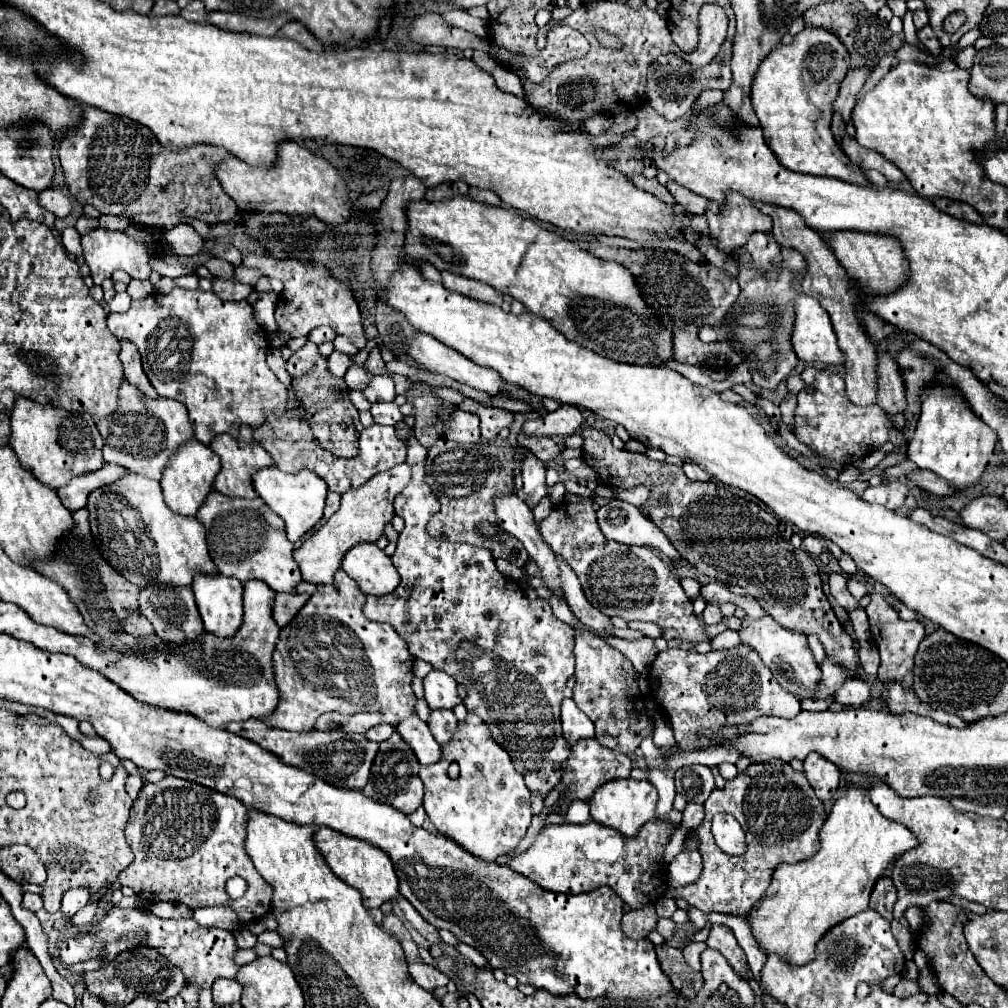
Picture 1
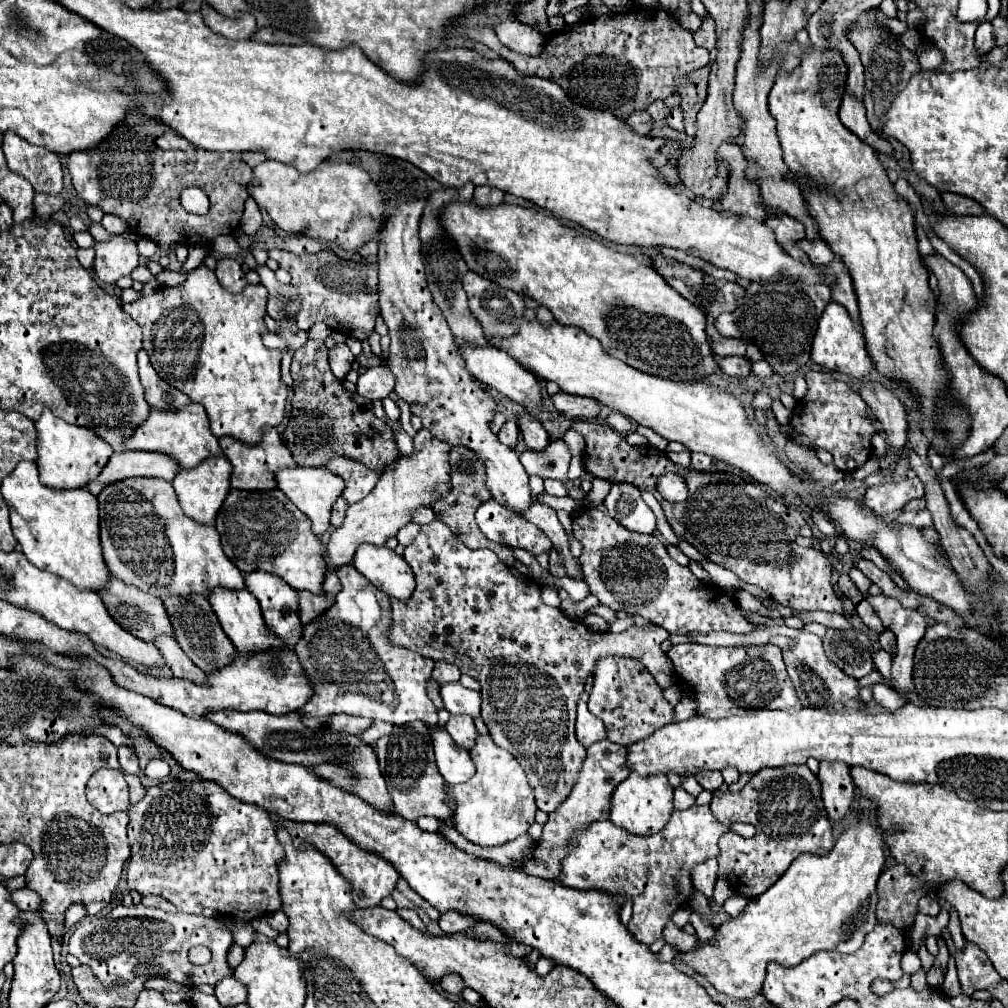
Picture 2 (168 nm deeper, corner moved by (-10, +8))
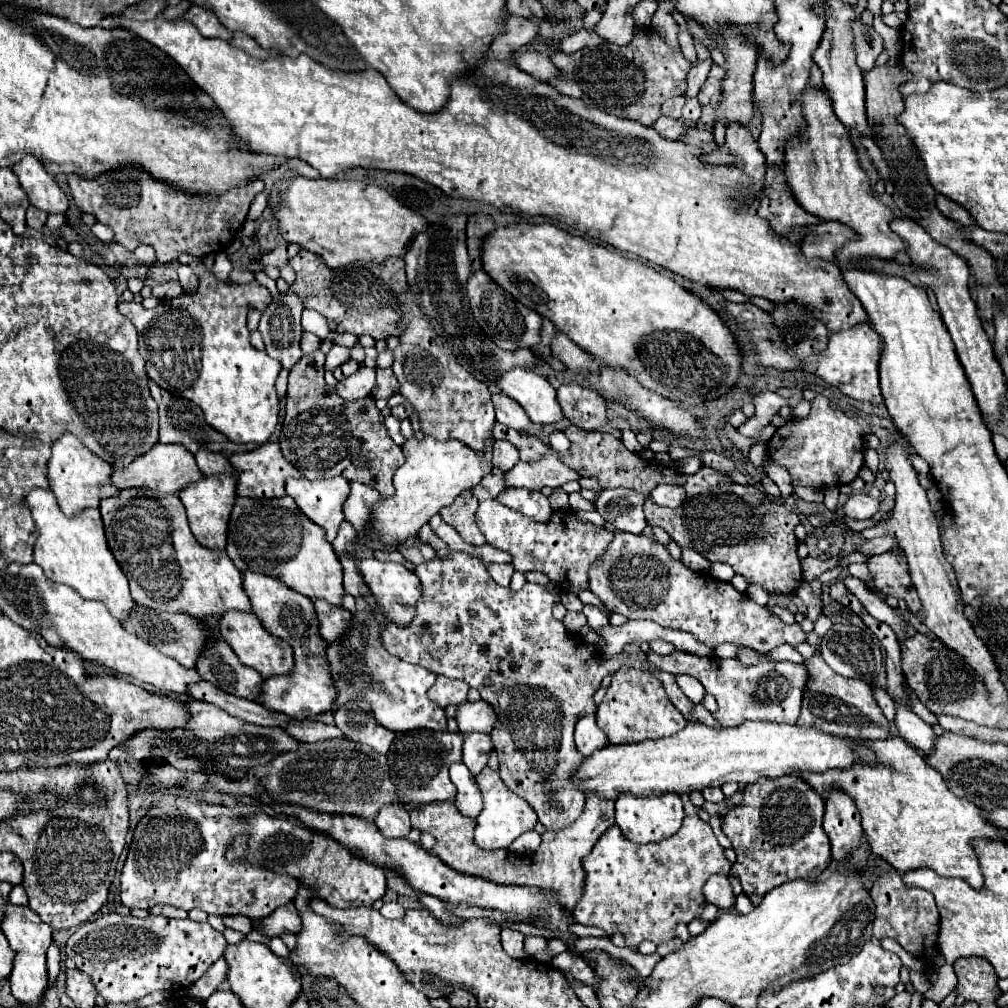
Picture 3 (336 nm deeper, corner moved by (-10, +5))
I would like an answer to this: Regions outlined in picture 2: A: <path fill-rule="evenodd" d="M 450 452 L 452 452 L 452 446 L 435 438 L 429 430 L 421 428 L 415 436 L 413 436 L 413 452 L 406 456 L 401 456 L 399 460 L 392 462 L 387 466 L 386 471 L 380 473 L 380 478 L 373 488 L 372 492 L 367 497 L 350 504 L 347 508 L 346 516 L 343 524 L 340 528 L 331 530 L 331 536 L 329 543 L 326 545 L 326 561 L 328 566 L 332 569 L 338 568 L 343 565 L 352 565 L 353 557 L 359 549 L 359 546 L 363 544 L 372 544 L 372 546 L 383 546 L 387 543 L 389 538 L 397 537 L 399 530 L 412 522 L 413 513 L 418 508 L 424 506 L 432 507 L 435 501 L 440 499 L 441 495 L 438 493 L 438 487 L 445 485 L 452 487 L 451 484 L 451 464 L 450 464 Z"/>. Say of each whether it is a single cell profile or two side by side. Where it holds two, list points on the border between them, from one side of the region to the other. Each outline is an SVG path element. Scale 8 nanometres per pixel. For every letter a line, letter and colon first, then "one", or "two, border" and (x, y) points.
A: one

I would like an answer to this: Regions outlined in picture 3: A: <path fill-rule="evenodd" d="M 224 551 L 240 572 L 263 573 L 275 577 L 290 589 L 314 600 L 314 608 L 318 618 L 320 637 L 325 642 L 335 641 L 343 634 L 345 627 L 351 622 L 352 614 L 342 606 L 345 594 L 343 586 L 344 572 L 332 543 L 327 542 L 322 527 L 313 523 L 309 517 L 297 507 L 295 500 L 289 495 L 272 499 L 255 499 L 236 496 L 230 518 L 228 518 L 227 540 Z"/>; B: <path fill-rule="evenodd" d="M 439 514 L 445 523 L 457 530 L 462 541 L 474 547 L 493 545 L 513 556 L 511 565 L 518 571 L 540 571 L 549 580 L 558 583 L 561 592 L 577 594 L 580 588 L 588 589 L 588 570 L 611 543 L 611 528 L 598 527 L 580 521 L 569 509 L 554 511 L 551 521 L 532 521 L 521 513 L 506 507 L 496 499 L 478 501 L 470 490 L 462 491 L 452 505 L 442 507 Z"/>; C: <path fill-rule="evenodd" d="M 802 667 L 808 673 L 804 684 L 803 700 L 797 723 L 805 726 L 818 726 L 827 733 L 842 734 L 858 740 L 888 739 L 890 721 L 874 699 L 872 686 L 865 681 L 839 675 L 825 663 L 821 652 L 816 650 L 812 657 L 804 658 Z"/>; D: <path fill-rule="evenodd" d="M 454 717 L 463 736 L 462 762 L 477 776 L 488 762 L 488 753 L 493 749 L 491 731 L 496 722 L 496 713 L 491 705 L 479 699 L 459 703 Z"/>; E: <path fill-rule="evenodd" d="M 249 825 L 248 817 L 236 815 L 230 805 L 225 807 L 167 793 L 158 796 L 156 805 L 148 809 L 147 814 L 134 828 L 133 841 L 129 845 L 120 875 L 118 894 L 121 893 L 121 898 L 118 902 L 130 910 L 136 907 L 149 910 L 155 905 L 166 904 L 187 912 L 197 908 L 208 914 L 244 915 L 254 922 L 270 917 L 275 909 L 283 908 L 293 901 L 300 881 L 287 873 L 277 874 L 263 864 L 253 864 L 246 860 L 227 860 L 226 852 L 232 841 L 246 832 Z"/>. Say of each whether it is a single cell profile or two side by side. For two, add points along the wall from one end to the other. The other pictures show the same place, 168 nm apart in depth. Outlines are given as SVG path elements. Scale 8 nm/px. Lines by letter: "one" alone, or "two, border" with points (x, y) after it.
A: two, border (314, 600), (320, 598), (331, 604), (341, 606)
B: two, border (479, 501), (474, 512), (474, 521), (488, 544)
C: one
D: two, border (461, 733), (463, 731), (478, 731), (489, 734)
E: one

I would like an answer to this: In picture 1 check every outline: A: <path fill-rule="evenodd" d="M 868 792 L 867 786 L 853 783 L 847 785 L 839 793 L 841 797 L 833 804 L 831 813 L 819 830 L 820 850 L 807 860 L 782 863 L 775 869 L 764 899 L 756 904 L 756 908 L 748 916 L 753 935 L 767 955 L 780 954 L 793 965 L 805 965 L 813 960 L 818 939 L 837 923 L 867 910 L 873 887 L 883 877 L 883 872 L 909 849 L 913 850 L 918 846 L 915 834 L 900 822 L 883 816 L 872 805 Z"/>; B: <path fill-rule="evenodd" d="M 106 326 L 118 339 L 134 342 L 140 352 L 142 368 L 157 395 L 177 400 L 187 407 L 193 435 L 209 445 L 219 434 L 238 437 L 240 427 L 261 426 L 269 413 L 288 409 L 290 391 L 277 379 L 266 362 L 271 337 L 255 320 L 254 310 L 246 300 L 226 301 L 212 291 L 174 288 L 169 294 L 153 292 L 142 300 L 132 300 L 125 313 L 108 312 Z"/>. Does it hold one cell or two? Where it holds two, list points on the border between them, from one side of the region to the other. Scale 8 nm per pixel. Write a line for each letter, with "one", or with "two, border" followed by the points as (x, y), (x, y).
A: one
B: one

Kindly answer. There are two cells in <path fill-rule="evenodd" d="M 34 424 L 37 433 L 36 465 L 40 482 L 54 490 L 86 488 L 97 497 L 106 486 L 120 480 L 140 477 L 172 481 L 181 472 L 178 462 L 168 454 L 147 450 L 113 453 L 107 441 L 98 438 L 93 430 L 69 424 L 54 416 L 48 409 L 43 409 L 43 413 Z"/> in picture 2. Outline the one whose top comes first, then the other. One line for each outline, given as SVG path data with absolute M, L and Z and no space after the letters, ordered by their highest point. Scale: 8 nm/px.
M43 409L43 413L40 415L40 418L34 421L34 424L37 433L36 465L40 474L40 482L51 489L76 490L86 488L87 484L101 474L101 471L111 459L111 455L114 454L107 441L98 438L97 433L93 432L93 430L69 424L62 418L54 416L51 410Z
M126 450L114 453L101 474L86 489L95 497L110 484L129 478L160 478L172 481L181 472L175 459L160 452L147 450Z

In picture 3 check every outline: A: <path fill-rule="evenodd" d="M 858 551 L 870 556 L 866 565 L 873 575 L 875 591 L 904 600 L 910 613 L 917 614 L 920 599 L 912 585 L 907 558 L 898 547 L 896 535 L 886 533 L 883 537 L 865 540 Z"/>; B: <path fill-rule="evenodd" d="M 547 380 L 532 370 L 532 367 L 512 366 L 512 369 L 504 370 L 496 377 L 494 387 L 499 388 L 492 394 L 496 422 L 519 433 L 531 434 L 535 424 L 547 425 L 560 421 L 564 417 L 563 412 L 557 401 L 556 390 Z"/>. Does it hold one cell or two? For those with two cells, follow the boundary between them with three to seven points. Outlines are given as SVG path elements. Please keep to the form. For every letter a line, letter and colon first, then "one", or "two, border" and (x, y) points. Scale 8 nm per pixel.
A: two, border (897, 546), (894, 545), (880, 554), (870, 556)
B: two, border (497, 392), (503, 392), (510, 396), (534, 424)

